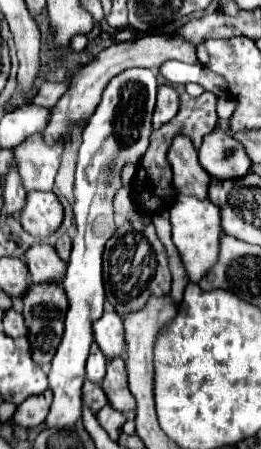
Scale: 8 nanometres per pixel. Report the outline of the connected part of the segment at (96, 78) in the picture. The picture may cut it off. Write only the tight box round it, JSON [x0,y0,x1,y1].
[44,35,198,143]

